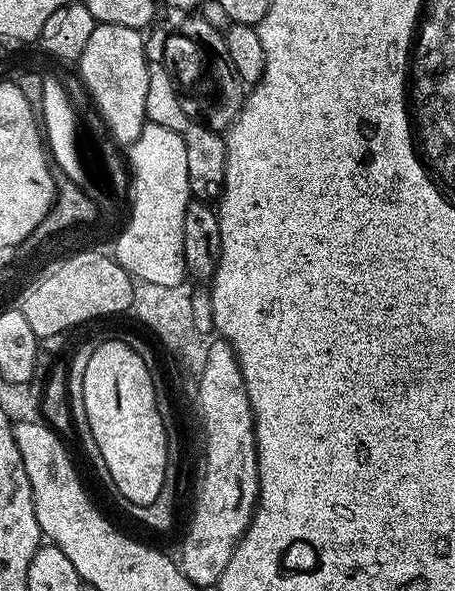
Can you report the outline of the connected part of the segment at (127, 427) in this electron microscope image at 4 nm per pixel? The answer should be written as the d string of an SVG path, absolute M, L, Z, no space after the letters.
M127 340L120 341L104 341L99 346L93 348L90 355L90 363L86 363L86 375L82 379L82 395L85 401L86 417L90 419L90 431L94 431L94 441L98 443L98 451L102 451L102 459L105 460L105 470L110 473L113 480L111 488L113 490L120 489L120 493L124 497L128 497L128 501L137 507L143 507L146 504L154 502L158 498L158 493L162 489L163 480L166 479L167 465L167 429L163 426L163 419L159 415L158 403L156 402L157 382L152 382L153 370L143 362L142 356L134 351L128 345Z

